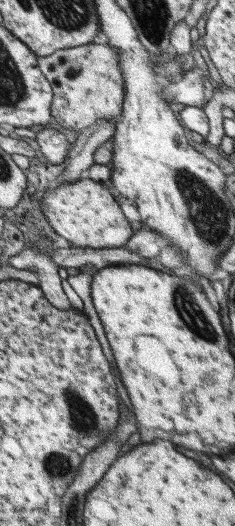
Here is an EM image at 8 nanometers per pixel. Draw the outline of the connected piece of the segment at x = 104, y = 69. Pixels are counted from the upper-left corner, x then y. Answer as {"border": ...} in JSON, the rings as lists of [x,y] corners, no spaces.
{"border":[[[94,43],[82,45],[81,47],[62,49],[48,57],[40,57],[39,67],[53,85],[53,117],[62,127],[79,133],[96,124],[96,121],[102,118],[122,115],[127,94],[125,77],[121,69],[121,55],[116,47],[109,43],[106,45]]]}

